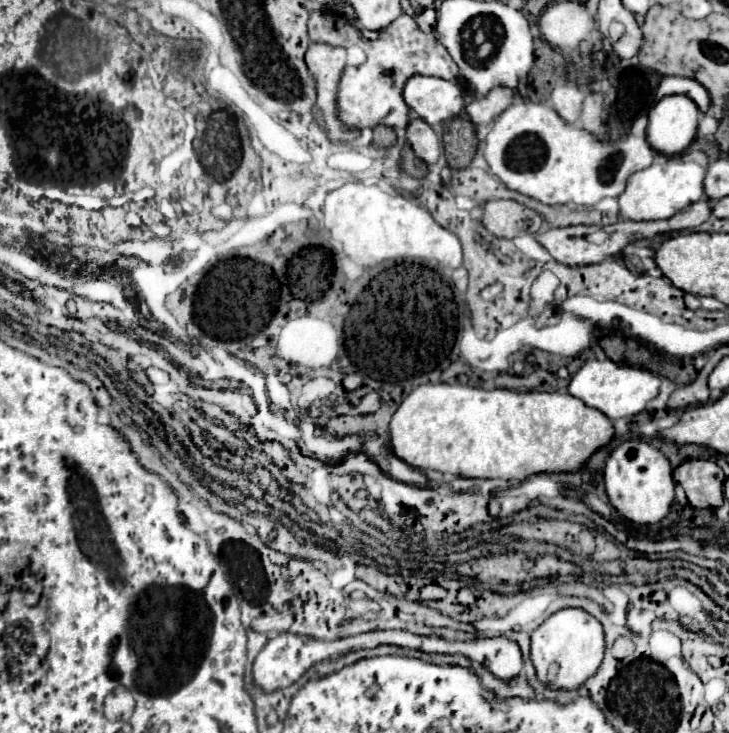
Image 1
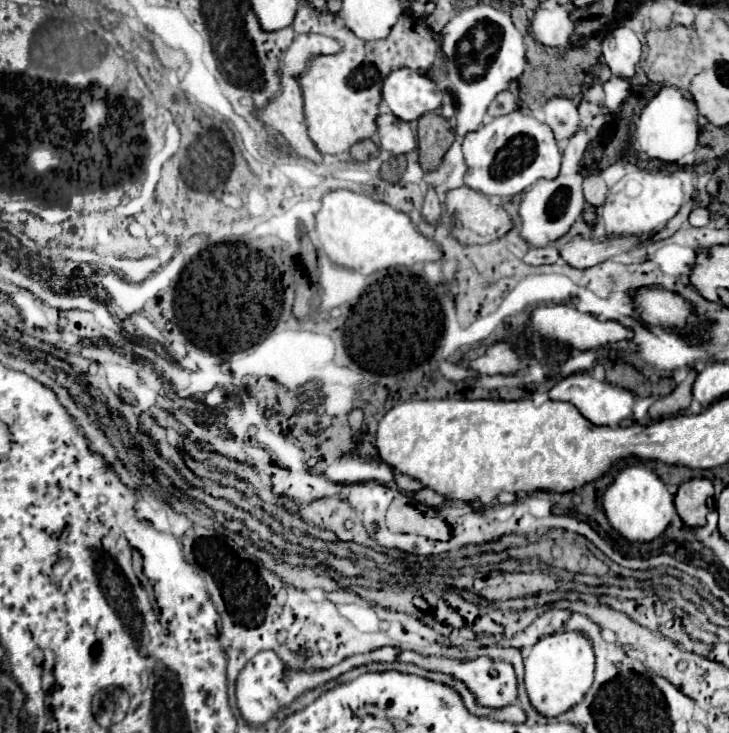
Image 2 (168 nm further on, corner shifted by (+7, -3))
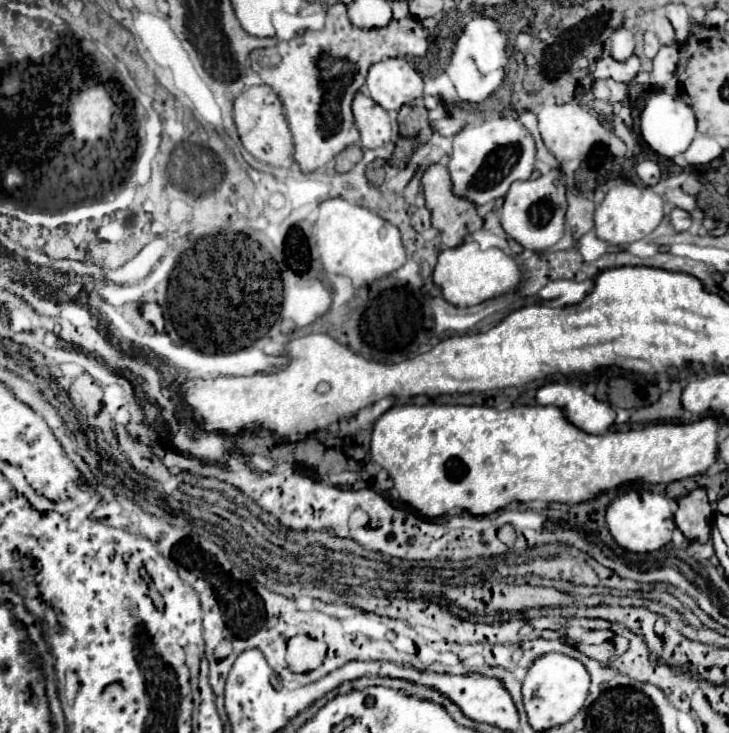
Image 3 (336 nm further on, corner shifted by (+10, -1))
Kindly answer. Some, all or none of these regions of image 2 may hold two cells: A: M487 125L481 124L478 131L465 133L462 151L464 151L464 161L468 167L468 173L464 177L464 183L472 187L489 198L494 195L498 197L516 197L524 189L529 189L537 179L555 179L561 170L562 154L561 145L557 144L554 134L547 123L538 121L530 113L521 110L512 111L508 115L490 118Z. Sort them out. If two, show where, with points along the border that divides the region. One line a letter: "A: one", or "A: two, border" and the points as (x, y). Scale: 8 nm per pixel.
A: one

